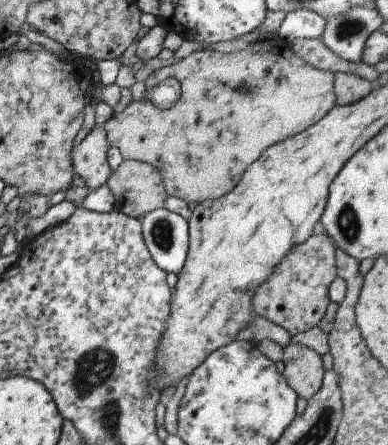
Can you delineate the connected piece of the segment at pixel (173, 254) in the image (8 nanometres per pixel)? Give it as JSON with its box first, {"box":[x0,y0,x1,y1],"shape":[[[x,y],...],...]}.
{"box":[139,208,188,275],"shape":[[[165,208],[150,211],[139,220],[142,238],[151,259],[165,273],[177,275],[187,253],[188,223]]]}

